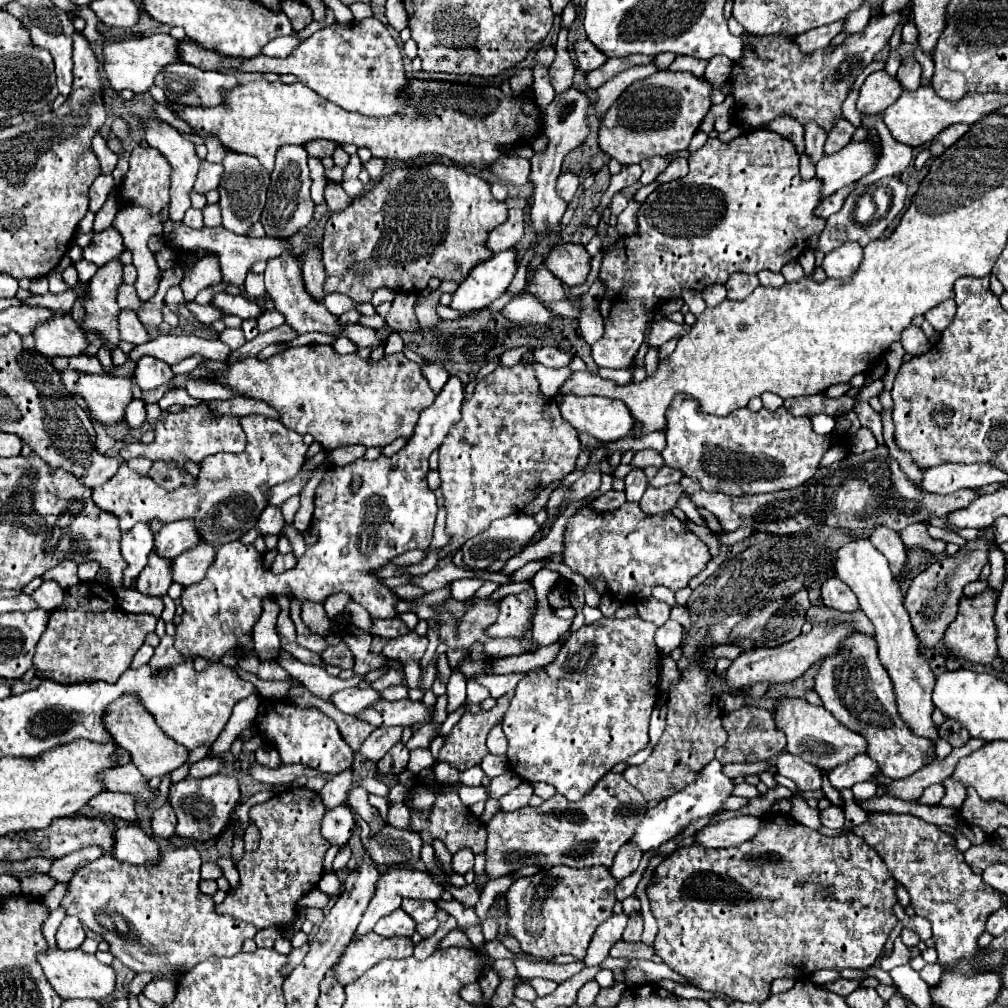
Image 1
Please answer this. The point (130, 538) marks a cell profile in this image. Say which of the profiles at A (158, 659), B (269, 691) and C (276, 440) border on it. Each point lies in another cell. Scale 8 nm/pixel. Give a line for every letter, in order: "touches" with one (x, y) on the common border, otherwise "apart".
A: apart
B: apart
C: touches (134, 526)

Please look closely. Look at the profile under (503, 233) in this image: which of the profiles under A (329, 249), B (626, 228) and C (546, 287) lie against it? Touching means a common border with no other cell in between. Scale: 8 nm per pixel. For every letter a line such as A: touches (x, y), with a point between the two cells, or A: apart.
A: touches (491, 230)
B: apart
C: apart

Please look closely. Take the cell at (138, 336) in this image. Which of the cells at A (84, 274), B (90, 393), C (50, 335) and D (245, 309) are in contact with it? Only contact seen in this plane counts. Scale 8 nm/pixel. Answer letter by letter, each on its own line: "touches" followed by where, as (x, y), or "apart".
A: apart
B: apart
C: apart
D: apart

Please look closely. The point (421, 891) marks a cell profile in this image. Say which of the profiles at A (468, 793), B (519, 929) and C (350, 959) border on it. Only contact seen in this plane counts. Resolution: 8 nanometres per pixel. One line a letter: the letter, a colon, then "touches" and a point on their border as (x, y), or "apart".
A: apart
B: apart
C: touches (364, 935)

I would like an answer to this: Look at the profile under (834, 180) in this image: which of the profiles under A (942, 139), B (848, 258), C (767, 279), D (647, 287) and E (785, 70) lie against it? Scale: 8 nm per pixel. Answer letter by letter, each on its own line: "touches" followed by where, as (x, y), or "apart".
A: apart
B: apart
C: apart
D: touches (820, 187)
E: apart

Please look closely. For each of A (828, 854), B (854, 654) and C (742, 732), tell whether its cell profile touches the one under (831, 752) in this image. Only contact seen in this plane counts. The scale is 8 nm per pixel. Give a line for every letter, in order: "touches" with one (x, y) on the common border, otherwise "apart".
A: apart
B: touches (846, 727)
C: touches (780, 730)

